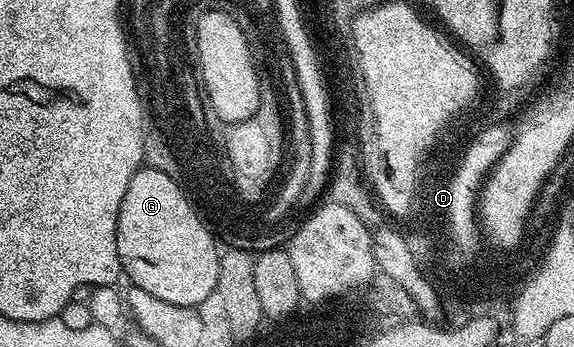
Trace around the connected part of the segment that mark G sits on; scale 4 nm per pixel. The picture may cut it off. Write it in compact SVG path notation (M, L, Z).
M153 168L141 169L133 174L117 218L117 254L121 258L123 276L131 279L130 283L134 287L153 294L153 298L173 302L173 306L203 306L210 296L216 295L219 287L221 252L220 249L215 249L214 239L216 237L205 223L204 217L195 211L190 201L183 200L183 196L179 195L175 185L166 176L161 176Z

